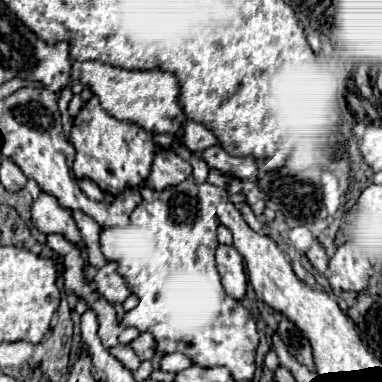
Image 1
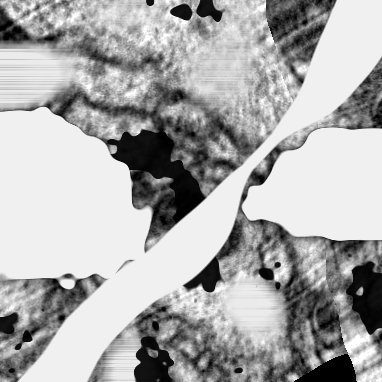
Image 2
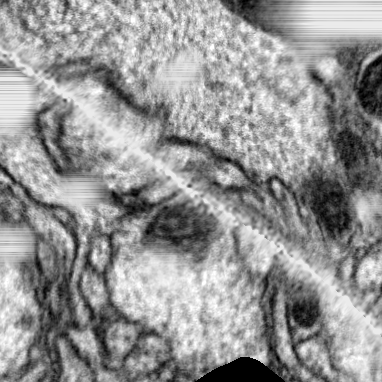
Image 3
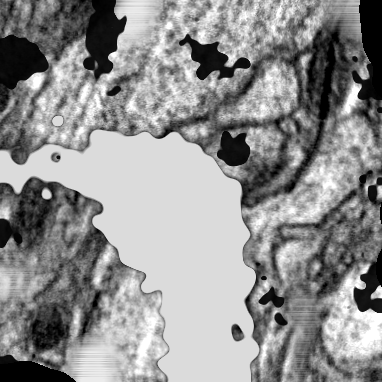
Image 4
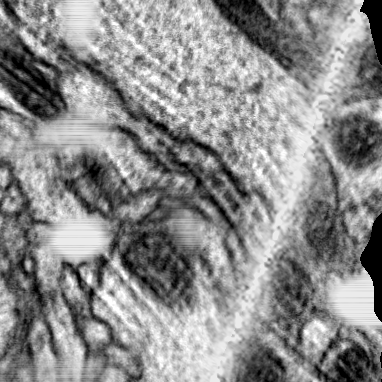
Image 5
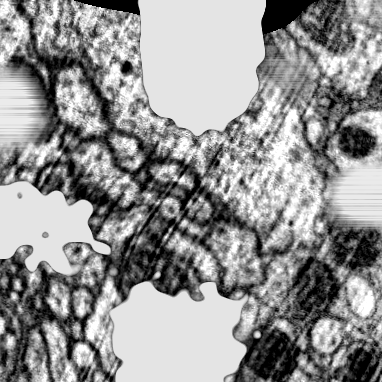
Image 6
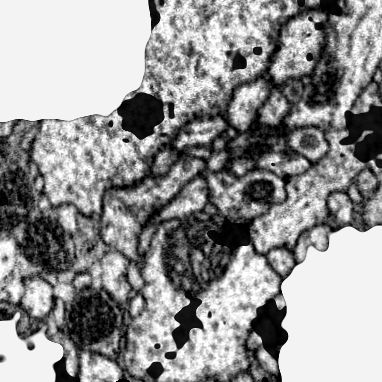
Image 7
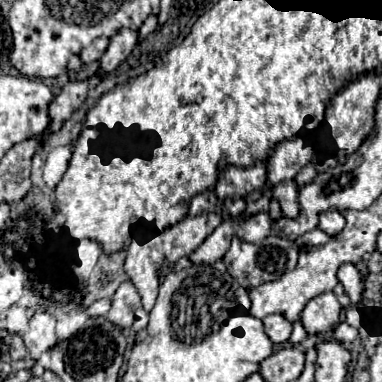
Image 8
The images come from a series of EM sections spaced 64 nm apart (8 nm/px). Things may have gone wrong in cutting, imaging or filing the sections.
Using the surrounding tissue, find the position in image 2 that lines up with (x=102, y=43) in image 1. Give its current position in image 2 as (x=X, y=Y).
(x=82, y=36)

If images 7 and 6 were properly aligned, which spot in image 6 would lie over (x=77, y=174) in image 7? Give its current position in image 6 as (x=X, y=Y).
(x=285, y=221)

